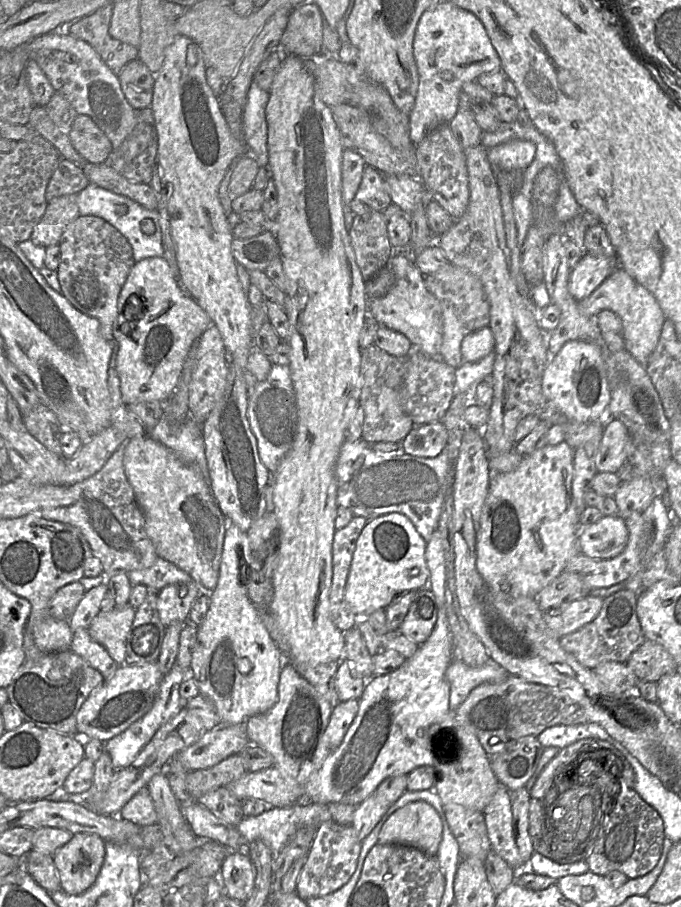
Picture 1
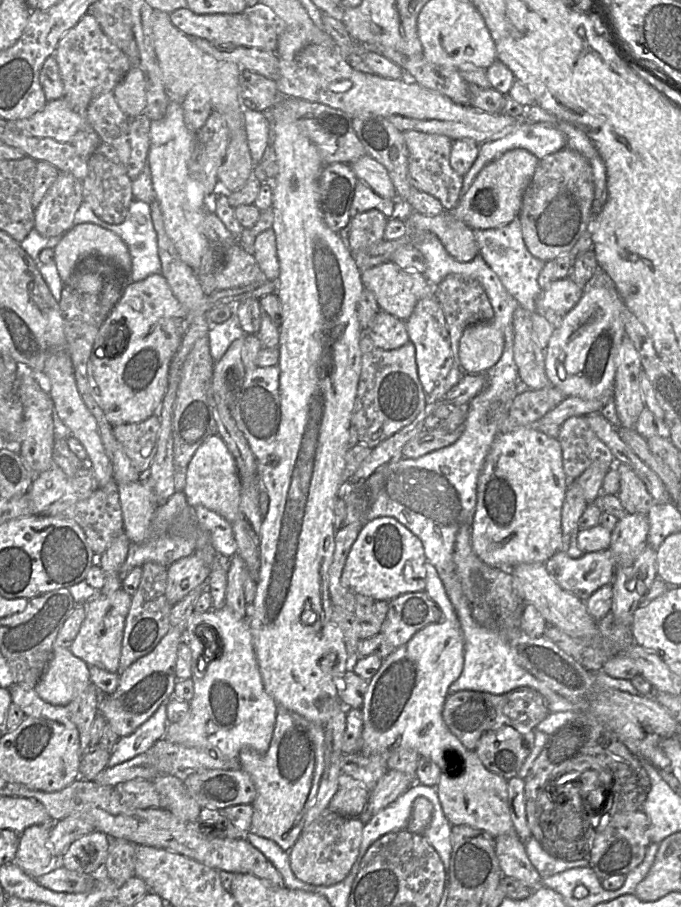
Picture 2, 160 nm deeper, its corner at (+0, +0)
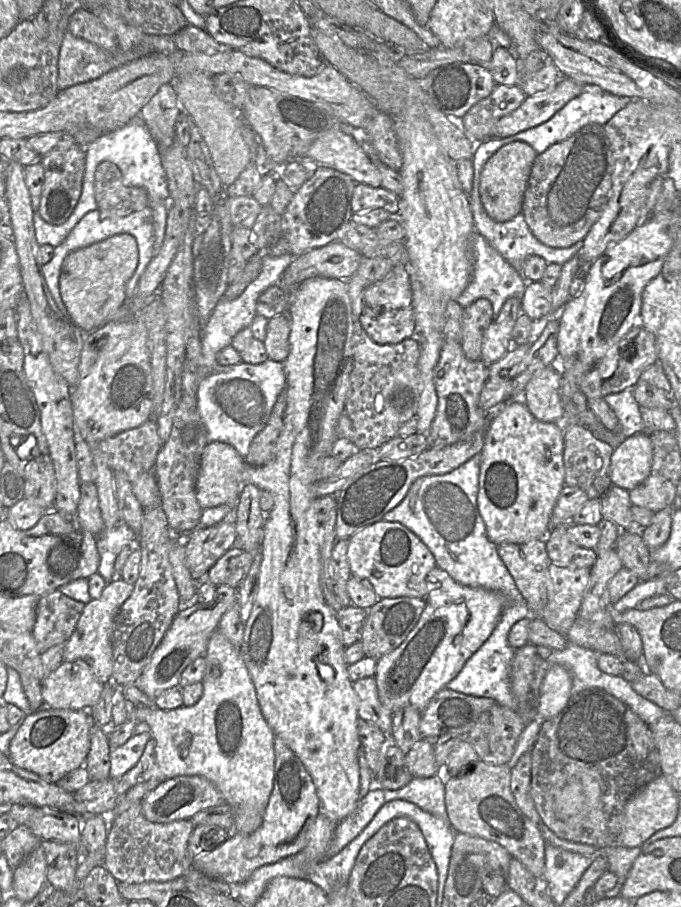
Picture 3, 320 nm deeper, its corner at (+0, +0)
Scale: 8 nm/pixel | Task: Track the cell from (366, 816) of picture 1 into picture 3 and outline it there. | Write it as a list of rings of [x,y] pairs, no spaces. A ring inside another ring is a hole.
[[[422,738],[406,754],[406,766],[413,778],[429,778],[442,774],[435,755],[433,740]]]

